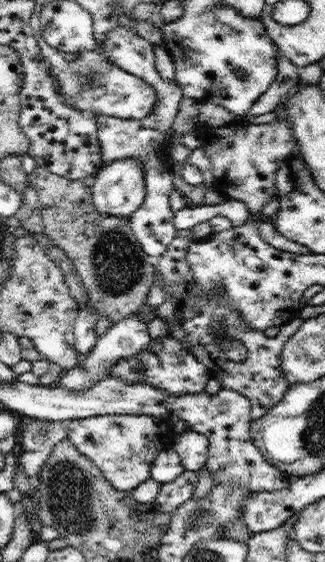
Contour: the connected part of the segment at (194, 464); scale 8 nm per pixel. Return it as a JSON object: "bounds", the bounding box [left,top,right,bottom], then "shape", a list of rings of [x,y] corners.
{"bounds":[173,429,209,471],"shape":[[[188,429],[173,434],[173,449],[178,453],[186,471],[200,471],[206,463],[209,441],[200,433]]]}

